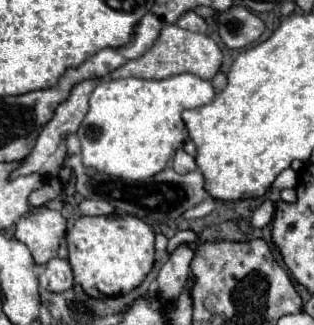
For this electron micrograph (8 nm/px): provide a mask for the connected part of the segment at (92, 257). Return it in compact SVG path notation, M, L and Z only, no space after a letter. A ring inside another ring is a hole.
M81 216L67 232L67 248L69 248L69 264L75 274L75 282L83 286L83 290L97 288L101 294L115 296L125 294L139 286L143 278L149 274L155 256L155 234L153 230L137 216Z

